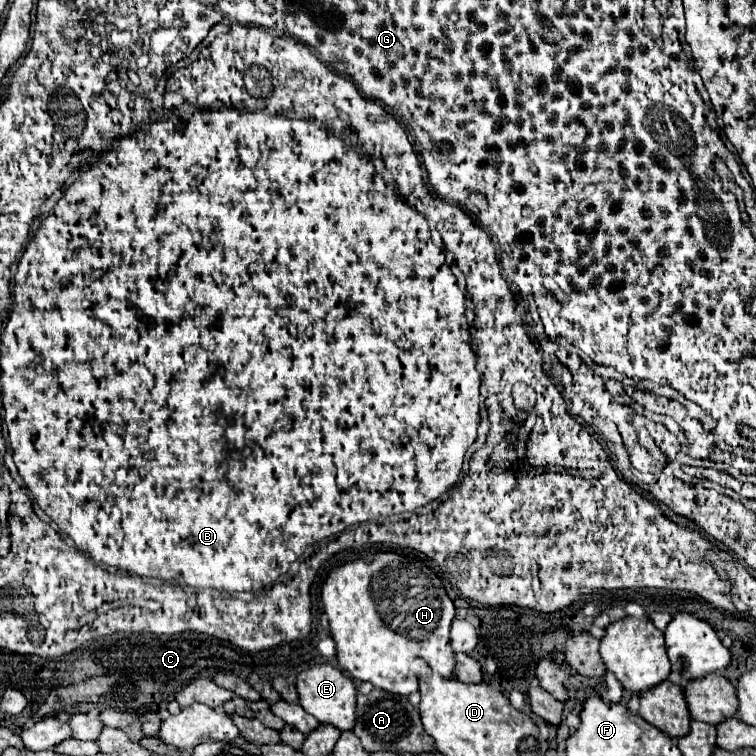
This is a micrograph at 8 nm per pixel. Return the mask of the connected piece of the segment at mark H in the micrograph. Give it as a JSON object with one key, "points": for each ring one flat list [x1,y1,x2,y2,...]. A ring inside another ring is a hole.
{"points":[[380,552,372,562,342,564,328,574,322,586,322,602,330,618,338,666,350,678,370,682,392,694,410,696,418,692,418,678,410,672,410,662,416,658,422,658,446,678,454,676,456,658,450,648,450,624,456,608,440,578,420,560]]}

